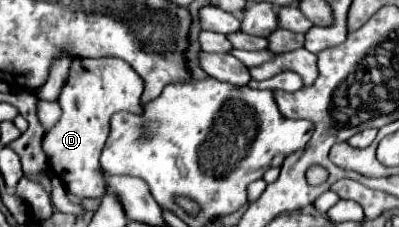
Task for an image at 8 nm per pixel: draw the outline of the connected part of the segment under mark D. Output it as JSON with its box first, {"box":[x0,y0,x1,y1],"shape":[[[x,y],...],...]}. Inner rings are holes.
{"box":[41,57,143,199],"shape":[[[101,57],[101,59],[73,59],[69,65],[69,75],[63,85],[59,105],[63,109],[61,119],[43,135],[41,147],[47,155],[47,163],[51,171],[61,179],[63,187],[79,197],[101,199],[105,189],[103,171],[99,165],[101,145],[109,137],[109,121],[117,111],[141,113],[139,97],[143,85],[139,75],[117,57]]]}

